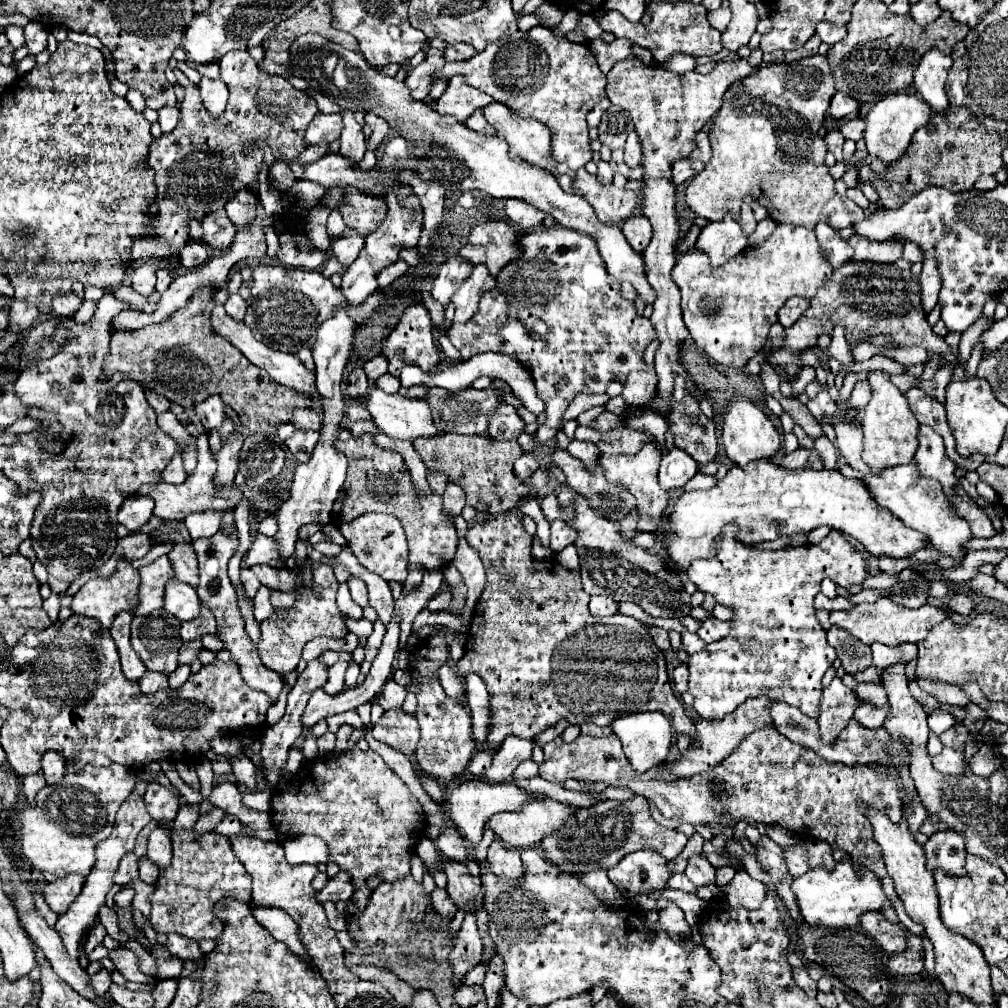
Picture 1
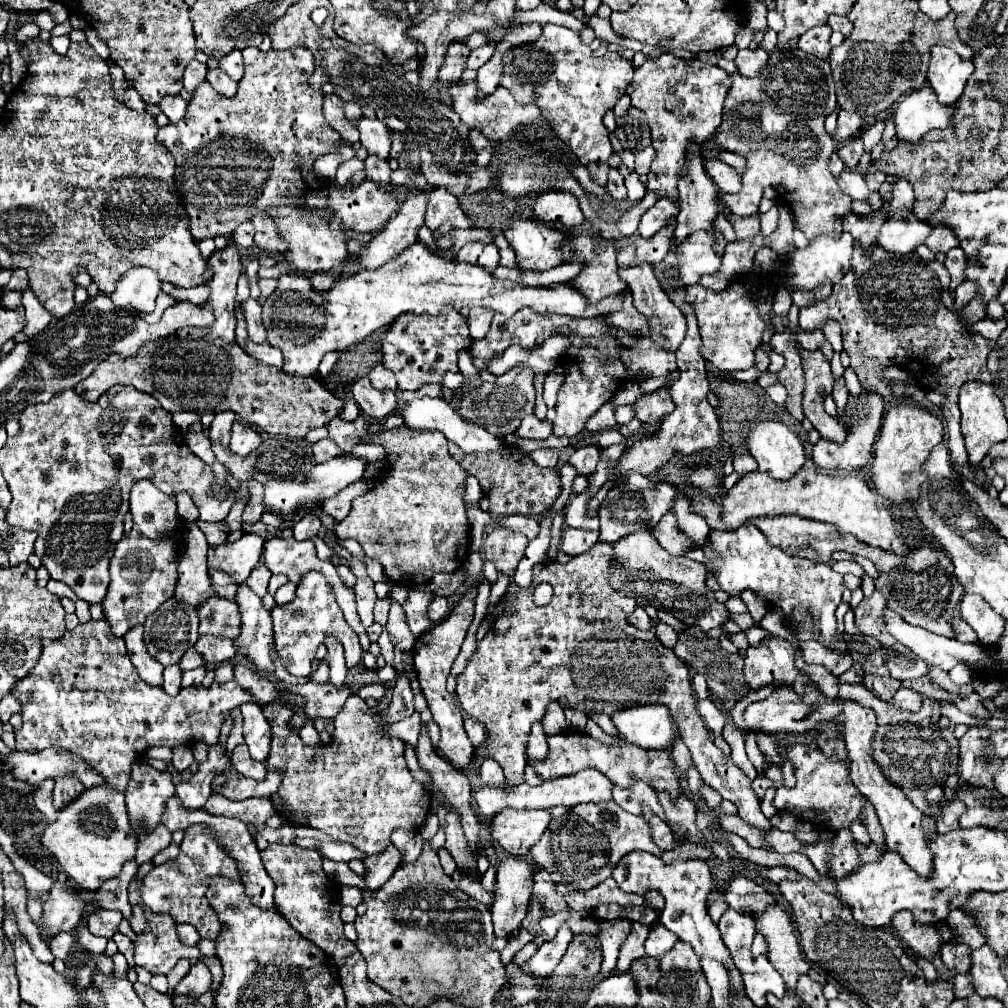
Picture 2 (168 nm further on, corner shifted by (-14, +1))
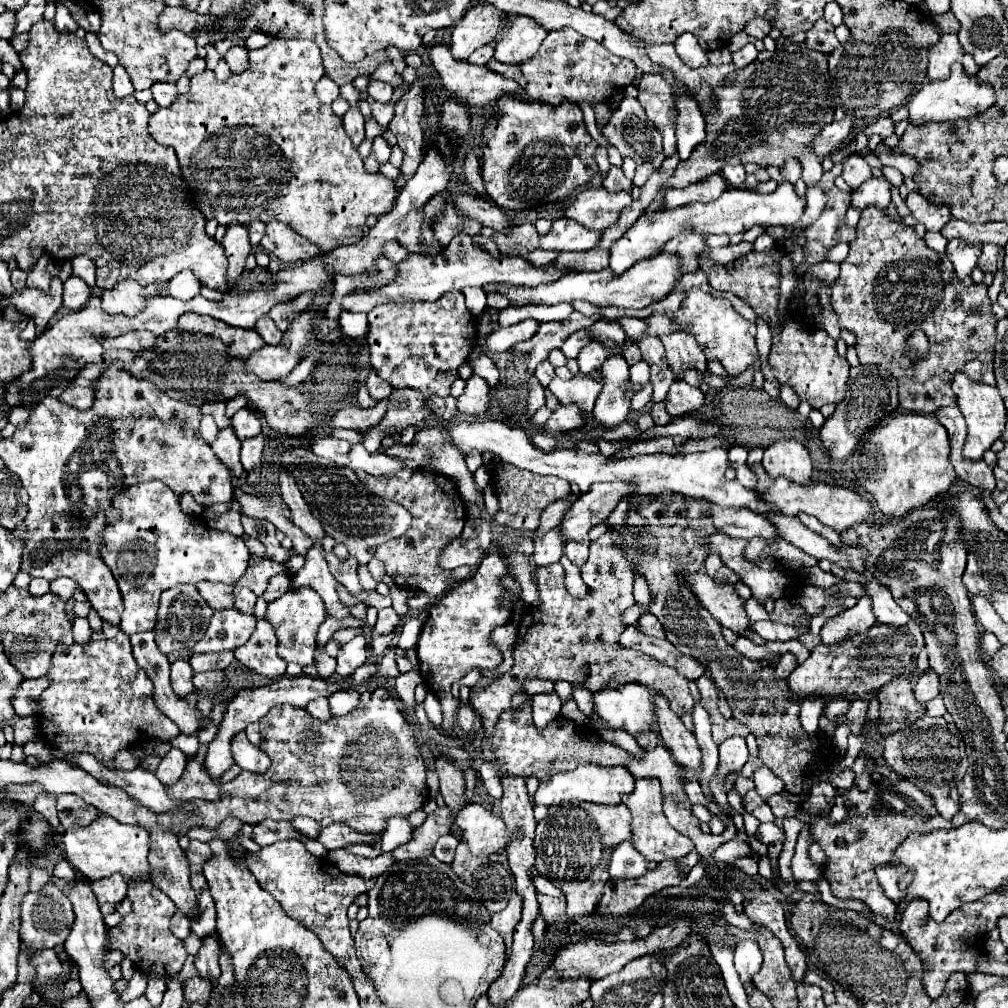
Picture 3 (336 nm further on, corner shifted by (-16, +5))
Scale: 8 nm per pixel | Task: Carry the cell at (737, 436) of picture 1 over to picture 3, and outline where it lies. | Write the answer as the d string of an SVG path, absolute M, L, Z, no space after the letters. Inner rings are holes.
M780 439L766 447L762 467L772 479L782 475L794 483L810 483L812 477L812 459L808 449L796 439Z

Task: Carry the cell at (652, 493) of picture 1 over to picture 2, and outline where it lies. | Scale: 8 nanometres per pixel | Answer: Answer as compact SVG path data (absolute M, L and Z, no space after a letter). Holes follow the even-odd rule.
M682 497L676 499L674 515L678 517L678 525L682 525L682 531L692 539L694 545L700 547L708 539L710 527L706 525L706 521L700 515L694 515L690 511L690 505L686 503L686 499L682 499Z

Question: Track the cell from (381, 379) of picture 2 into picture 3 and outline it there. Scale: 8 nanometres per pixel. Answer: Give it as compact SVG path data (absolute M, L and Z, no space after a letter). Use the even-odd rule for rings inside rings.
M370 371L370 375L368 375L368 379L366 379L366 387L368 387L368 391L370 391L370 395L374 397L374 399L386 399L390 393L392 393L392 385L390 383L384 383L384 379L380 379L378 375L376 375L376 371Z

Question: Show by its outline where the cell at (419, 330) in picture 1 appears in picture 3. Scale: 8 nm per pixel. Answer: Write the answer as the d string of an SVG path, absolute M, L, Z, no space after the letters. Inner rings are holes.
M460 291L444 293L438 301L385 303L368 313L370 363L392 387L420 389L424 395L450 395L458 365L476 345L476 319L464 305Z

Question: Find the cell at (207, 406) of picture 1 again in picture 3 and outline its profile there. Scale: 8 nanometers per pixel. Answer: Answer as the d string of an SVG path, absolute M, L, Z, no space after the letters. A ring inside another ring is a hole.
M232 427L220 429L216 441L210 447L216 453L216 457L220 457L220 461L234 471L236 477L242 475L244 469L242 469L242 463L240 463L240 441L234 435Z

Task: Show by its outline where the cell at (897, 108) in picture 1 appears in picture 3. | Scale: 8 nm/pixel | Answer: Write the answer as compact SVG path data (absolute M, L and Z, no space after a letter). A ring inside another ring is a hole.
M956 62L952 65L952 72L946 81L930 81L922 85L922 89L910 97L910 125L924 125L924 123L946 123L956 121L962 117L972 117L986 111L994 103L994 91L988 83L978 83L976 77L968 77L964 73L963 65Z

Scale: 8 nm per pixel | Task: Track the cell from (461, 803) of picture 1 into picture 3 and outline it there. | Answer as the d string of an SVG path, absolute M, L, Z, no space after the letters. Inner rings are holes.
M582 763L574 771L556 773L550 777L548 783L540 783L538 791L534 793L534 805L562 805L564 801L590 801L590 803L608 803L618 805L624 793L634 789L634 777L626 767L600 767L594 763Z

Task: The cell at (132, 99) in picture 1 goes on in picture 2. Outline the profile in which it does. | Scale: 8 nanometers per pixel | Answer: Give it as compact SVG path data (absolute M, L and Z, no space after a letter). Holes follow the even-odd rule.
M116 64L110 66L110 75L112 75L112 91L114 97L124 103L126 107L134 109L134 111L144 111L146 103L142 101L142 97L138 95L138 91L134 87L128 87L124 77L123 70Z

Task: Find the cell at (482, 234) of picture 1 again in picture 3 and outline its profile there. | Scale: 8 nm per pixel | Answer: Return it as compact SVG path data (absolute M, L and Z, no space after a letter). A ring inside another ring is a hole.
M562 217L556 219L552 229L540 237L540 249L550 249L550 251L588 251L596 247L600 241L600 233L586 229L574 219Z

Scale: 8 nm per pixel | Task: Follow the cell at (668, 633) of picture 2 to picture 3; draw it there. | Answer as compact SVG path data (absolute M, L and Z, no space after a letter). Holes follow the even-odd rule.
M644 613L640 619L638 619L638 627L648 633L648 635L654 635L658 639L666 639L666 631L662 629L660 621L652 615L652 613Z

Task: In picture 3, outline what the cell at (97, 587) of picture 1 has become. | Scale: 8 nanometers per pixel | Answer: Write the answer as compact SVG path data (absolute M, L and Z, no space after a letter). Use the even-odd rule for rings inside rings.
M146 481L128 487L126 491L118 493L114 497L114 507L120 511L122 519L108 525L104 531L104 545L100 549L100 555L104 557L104 563L112 571L120 593L124 601L124 613L120 619L120 629L126 635L152 631L156 623L156 611L158 611L158 599L162 591L168 587L180 585L180 583L198 583L198 581L218 581L234 585L244 571L248 569L250 551L242 537L236 537L228 531L214 531L208 529L198 521L194 515L186 515L180 509L180 499L170 491L170 487L162 481Z

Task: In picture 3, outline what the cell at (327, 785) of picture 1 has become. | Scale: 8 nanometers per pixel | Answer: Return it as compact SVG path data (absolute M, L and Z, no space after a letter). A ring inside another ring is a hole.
M382 687L372 693L370 703L360 703L348 715L332 717L328 723L320 723L320 719L314 719L300 707L272 707L272 711L268 711L268 715L260 719L260 731L260 749L272 761L266 773L256 775L242 771L234 781L222 785L224 797L220 801L196 801L196 805L188 809L188 815L184 811L176 815L160 815L160 827L166 827L166 831L182 837L190 827L198 825L214 829L228 817L236 817L250 825L256 825L264 817L270 817L274 821L290 821L296 815L306 815L318 821L322 827L330 823L344 823L352 831L380 835L392 815L408 817L430 799L430 791L426 785L426 765L416 747L414 731L398 711L394 699Z

